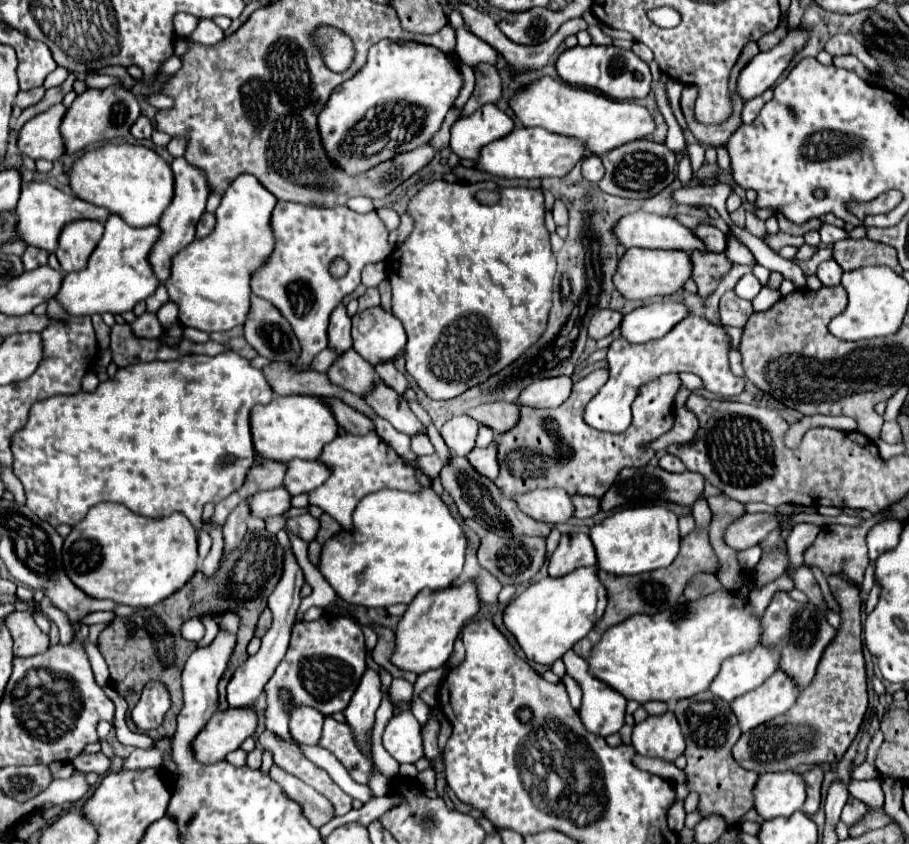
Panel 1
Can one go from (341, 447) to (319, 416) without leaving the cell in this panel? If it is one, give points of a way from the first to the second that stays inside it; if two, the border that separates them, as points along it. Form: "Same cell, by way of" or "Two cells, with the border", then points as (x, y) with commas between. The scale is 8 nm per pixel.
Two cells, with the border (318, 460), (320, 454), (322, 454), (323, 452), (323, 449), (332, 440), (335, 440), (338, 436)

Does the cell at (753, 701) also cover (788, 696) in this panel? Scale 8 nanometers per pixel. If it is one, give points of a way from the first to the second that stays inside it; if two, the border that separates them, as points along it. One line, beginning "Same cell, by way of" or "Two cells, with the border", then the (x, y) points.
Same cell, by way of (785, 701)

